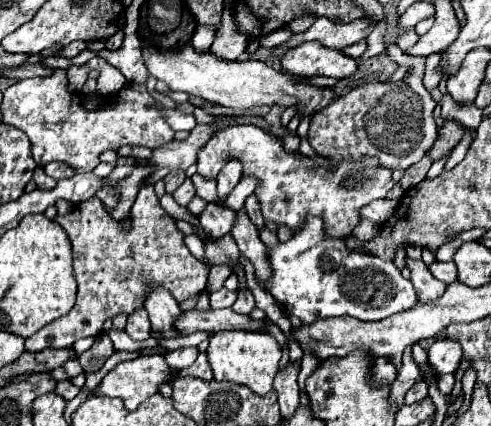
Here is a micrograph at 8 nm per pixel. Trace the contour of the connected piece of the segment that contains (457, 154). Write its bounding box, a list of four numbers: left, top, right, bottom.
[444,128,472,170]

